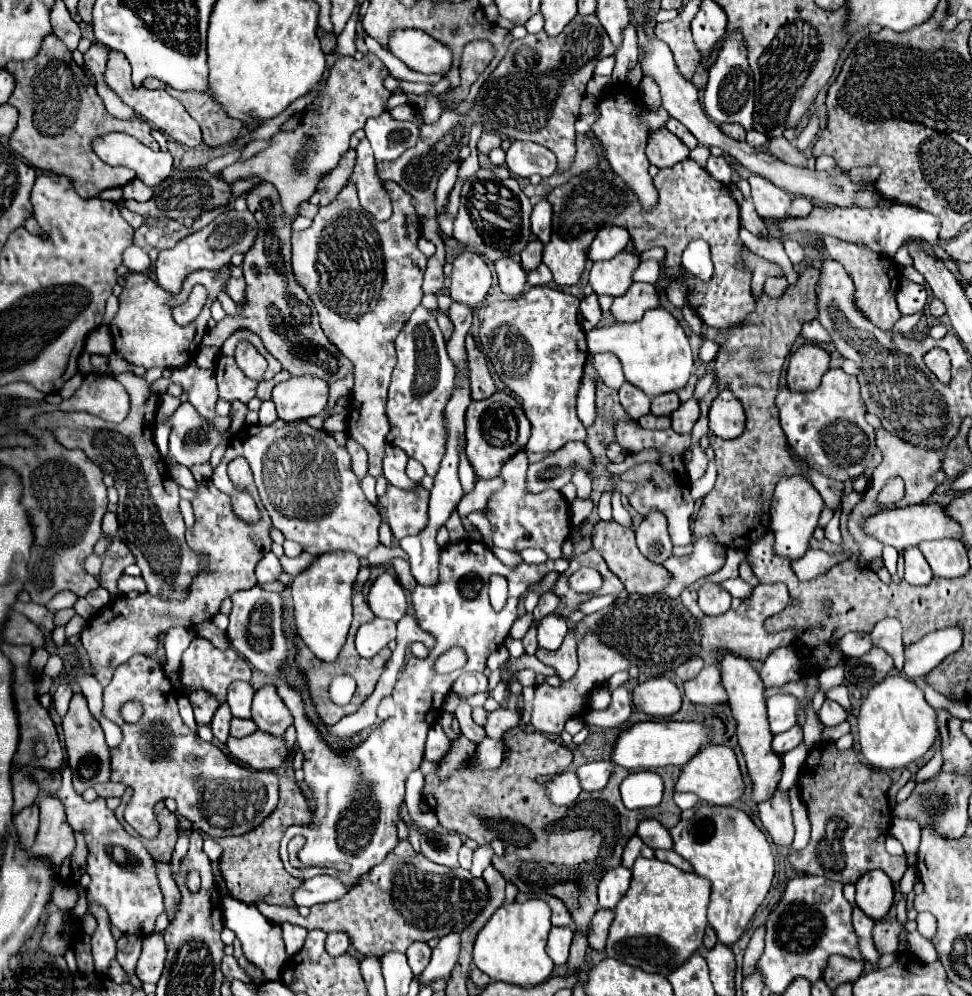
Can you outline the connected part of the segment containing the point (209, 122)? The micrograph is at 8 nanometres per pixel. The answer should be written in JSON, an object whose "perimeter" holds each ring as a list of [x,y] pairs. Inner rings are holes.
{"perimeter":[[[147,78],[143,82],[145,88],[165,88],[171,96],[175,96],[185,108],[187,112],[197,120],[197,124],[201,126],[203,132],[203,142],[211,148],[215,146],[223,146],[229,144],[231,140],[235,140],[243,128],[243,124],[239,120],[231,120],[213,100],[207,92],[181,92],[181,90],[173,90],[169,88],[165,82],[157,80],[157,78]]]}

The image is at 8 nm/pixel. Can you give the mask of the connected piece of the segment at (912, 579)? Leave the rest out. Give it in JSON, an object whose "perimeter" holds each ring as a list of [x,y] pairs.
{"perimeter":[[[917,546],[905,548],[903,550],[903,558],[905,561],[904,579],[909,584],[923,586],[923,584],[929,584],[931,582],[931,578],[933,578],[931,568],[929,568],[927,560],[923,558],[923,554]]]}

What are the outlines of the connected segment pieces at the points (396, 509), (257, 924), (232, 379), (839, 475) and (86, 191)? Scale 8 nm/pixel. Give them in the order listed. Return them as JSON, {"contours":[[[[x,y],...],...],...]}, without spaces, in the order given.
{"contours":[[[[387,486],[387,498],[389,506],[385,510],[385,518],[397,540],[419,534],[425,528],[429,492],[423,486],[419,486],[417,492]]],[[[225,896],[221,900],[221,910],[223,910],[223,922],[229,930],[235,932],[235,936],[241,940],[243,944],[243,954],[249,962],[257,964],[267,980],[279,980],[281,978],[281,966],[287,960],[287,952],[285,952],[285,944],[283,944],[283,932],[281,926],[269,922],[265,916],[261,916],[261,912],[257,910],[257,906],[251,904],[243,904],[231,896]]],[[[237,330],[231,338],[225,340],[225,344],[221,346],[221,356],[217,360],[217,366],[215,366],[215,378],[217,378],[217,386],[219,386],[219,398],[223,400],[241,400],[243,404],[247,404],[253,396],[255,396],[255,388],[257,388],[257,382],[255,380],[249,380],[241,370],[239,366],[235,364],[235,346],[239,344],[239,340],[245,340],[253,346],[257,346],[257,352],[269,362],[269,368],[267,368],[267,374],[265,378],[273,378],[277,372],[281,372],[281,364],[263,348],[263,342],[253,334],[253,332],[245,332],[245,330]]],[[[835,368],[825,372],[821,386],[813,392],[793,392],[783,388],[777,394],[777,408],[781,428],[791,448],[811,466],[841,482],[863,474],[875,450],[875,432],[865,420],[865,404],[855,376]]],[[[47,36],[41,52],[33,60],[9,62],[7,70],[17,80],[9,104],[19,110],[19,124],[9,142],[11,148],[35,168],[71,178],[81,198],[97,198],[103,190],[125,186],[135,178],[133,170],[113,168],[99,160],[91,148],[91,142],[97,136],[109,132],[127,132],[147,148],[159,150],[159,144],[151,136],[151,126],[147,122],[139,118],[119,120],[105,110],[103,100],[95,92],[95,86],[87,80],[83,68],[73,62],[69,48],[65,48],[57,36]]]]}

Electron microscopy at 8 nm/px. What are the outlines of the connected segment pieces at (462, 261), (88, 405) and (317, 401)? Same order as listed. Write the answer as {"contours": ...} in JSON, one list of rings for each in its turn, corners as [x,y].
{"contours":[[[[465,250],[453,260],[449,296],[453,302],[477,308],[491,288],[491,270],[483,258],[475,252]]],[[[87,374],[81,388],[57,407],[64,412],[87,410],[105,421],[120,423],[129,414],[129,396],[113,376]]],[[[291,376],[273,388],[277,416],[285,422],[317,416],[327,404],[329,386],[325,380],[311,376]]]]}

